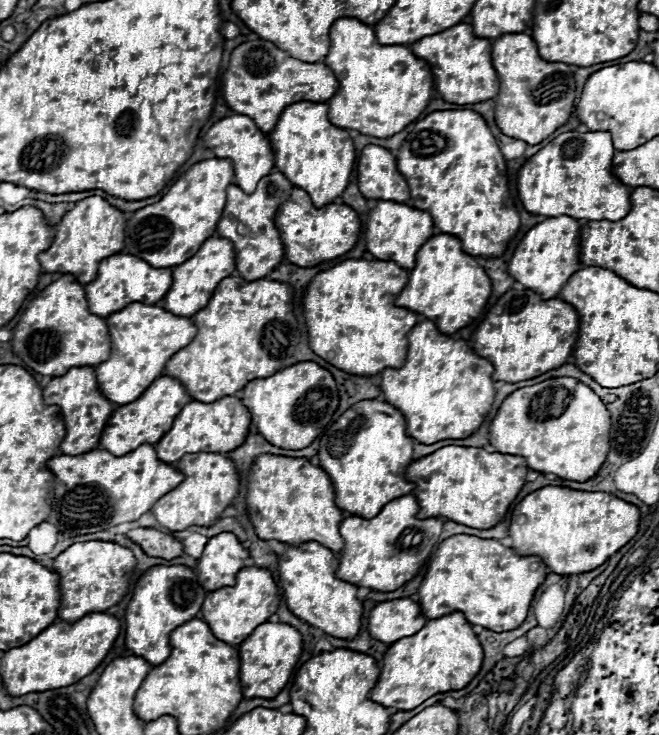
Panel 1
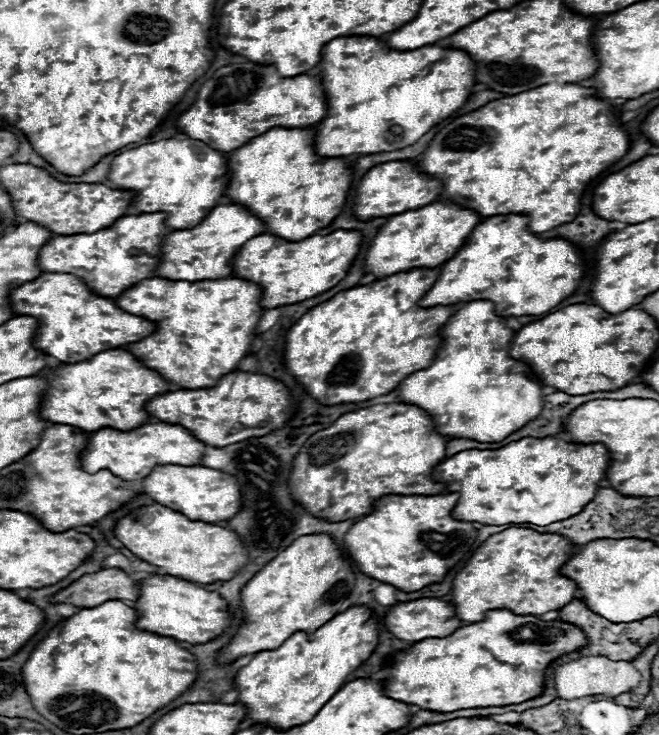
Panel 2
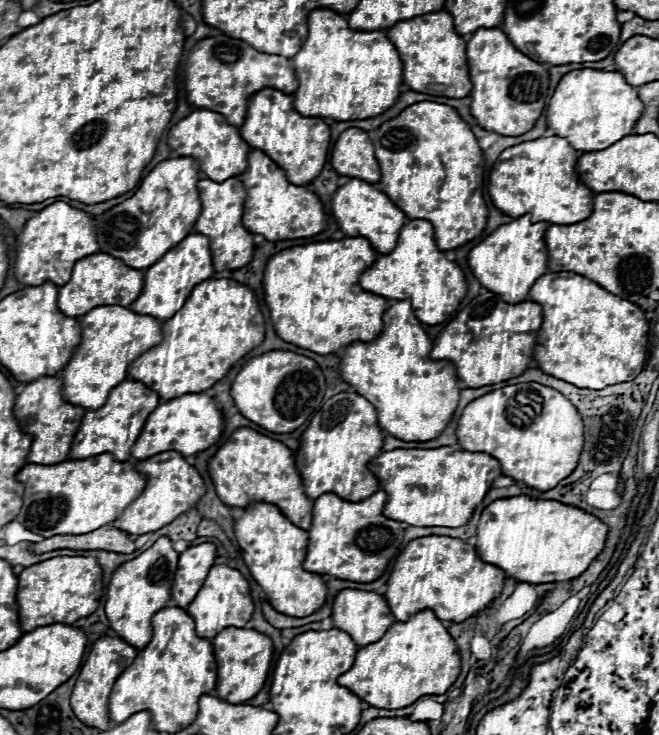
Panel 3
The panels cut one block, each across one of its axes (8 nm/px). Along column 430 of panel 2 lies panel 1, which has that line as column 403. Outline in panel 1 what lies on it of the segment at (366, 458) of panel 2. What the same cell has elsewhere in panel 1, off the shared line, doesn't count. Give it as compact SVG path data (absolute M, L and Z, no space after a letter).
M360 400L352 404L334 424L330 424L324 430L324 434L320 436L320 448L318 448L320 468L332 480L336 504L350 514L356 514L362 518L374 518L390 500L410 494L412 482L404 482L404 470L414 460L412 458L414 444L416 440L406 434L404 416L400 414L398 408L390 406L388 402L378 402L378 400Z

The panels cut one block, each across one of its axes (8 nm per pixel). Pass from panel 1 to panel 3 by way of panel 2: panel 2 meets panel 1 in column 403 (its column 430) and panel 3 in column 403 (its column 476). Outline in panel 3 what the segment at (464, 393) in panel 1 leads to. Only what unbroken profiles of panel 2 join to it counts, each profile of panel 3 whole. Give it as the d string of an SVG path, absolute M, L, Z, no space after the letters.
M410 300L394 302L382 316L384 328L370 342L354 342L344 348L344 356L340 360L340 376L346 384L350 384L360 396L364 396L378 412L378 424L390 436L404 442L426 442L434 440L450 422L454 408L458 406L460 388L458 378L454 374L454 364L448 360L432 360L428 354L432 350L432 340L422 330L420 322L412 314Z

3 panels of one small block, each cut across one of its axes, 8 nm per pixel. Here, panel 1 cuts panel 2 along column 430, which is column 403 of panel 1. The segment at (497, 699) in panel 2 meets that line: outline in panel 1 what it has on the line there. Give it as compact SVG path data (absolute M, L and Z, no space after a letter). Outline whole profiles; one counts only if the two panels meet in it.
M462 612L428 620L416 634L400 638L388 646L382 660L380 678L370 690L368 698L386 708L412 710L434 694L464 688L478 674L482 658L482 646L476 642L476 634Z

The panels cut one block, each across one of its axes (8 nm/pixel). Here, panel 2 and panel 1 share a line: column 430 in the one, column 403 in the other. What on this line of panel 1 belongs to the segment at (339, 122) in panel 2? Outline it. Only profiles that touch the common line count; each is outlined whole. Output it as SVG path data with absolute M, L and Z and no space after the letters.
M338 18L330 26L330 52L324 56L322 62L336 74L336 80L338 80L336 94L326 102L330 122L340 128L354 128L360 134L368 134L376 138L394 136L396 132L404 130L410 122L418 120L418 116L424 112L424 108L428 106L428 100L434 94L432 72L428 64L424 66L424 60L416 58L412 50L408 50L406 46L378 44L374 30L356 18Z

